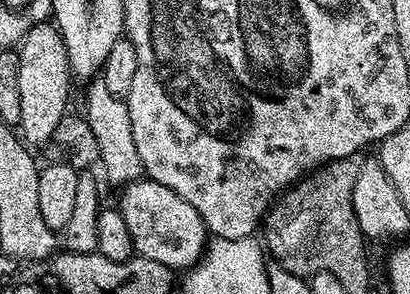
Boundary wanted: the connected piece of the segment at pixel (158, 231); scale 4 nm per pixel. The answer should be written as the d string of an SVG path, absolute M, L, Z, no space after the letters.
M147 177L133 179L123 184L118 202L118 210L126 221L126 229L130 229L132 246L135 254L150 261L177 269L189 269L197 263L206 244L206 228L202 217L174 189L166 189L166 185L158 185L158 181Z

